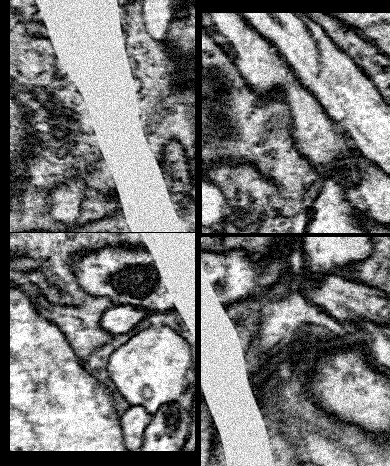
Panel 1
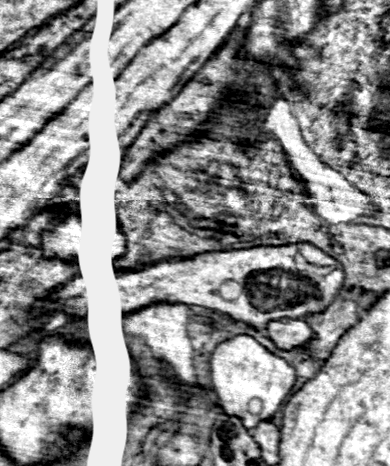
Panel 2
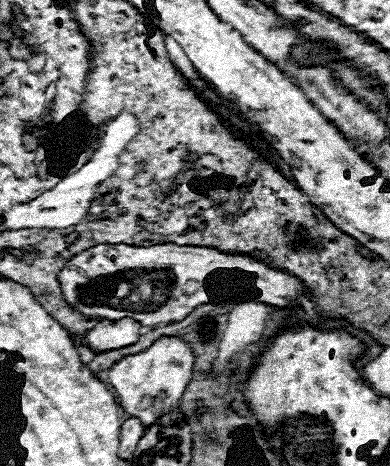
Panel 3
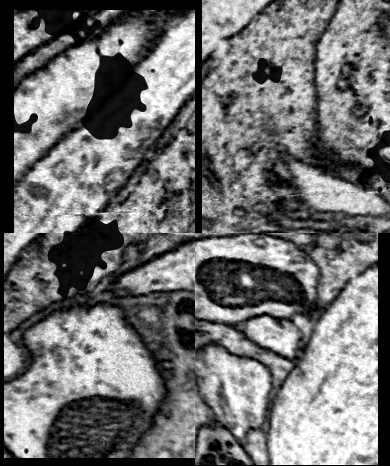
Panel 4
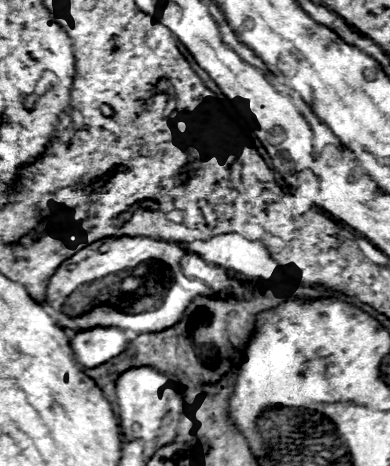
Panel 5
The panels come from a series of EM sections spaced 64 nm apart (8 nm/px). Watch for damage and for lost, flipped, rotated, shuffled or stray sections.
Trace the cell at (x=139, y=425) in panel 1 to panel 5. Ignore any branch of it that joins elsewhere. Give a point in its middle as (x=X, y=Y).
(x=133, y=462)

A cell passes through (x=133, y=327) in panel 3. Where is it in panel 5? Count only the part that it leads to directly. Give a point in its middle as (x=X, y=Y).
(x=91, y=347)

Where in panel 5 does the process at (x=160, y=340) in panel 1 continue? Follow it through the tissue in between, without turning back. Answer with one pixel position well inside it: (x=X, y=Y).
(x=149, y=404)

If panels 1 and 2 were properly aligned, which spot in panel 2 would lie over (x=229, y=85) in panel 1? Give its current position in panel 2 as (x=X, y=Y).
(x=207, y=82)

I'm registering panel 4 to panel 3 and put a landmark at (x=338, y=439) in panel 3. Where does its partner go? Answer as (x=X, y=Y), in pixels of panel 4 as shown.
(x=55, y=424)

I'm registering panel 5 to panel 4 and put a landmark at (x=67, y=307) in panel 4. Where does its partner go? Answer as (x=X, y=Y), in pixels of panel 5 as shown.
(x=341, y=311)

